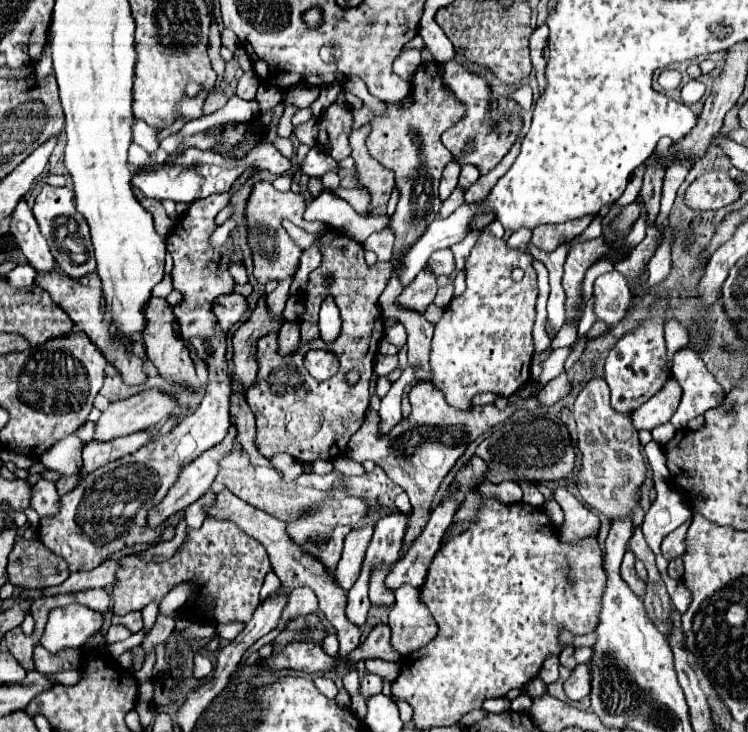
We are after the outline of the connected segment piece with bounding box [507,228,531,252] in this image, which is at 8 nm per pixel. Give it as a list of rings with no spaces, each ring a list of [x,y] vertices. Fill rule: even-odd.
[[[525,228],[525,232],[513,232],[507,244],[509,246],[515,246],[515,248],[521,248],[521,250],[525,250],[525,252],[529,252],[529,250],[527,250],[527,240],[529,240],[529,238],[531,238],[531,232]]]

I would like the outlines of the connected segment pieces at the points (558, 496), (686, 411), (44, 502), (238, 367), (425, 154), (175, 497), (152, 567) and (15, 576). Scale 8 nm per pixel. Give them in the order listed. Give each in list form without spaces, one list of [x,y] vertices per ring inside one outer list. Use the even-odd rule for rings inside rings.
[[[562,487],[554,490],[554,500],[561,506],[564,512],[563,524],[561,524],[561,536],[565,542],[583,540],[585,536],[599,532],[599,518],[587,510],[569,491]]]
[[[683,348],[673,358],[673,378],[683,388],[683,398],[677,412],[671,418],[671,424],[687,424],[699,414],[705,414],[711,408],[719,408],[727,394],[723,386],[711,376],[703,360],[689,348]]]
[[[45,480],[33,484],[33,510],[37,510],[41,518],[51,518],[59,512],[59,494],[55,490],[55,484],[49,484]]]
[[[265,298],[259,300],[249,320],[239,326],[233,336],[233,378],[241,380],[249,388],[257,376],[257,340],[267,332],[279,332],[283,322],[273,320],[267,312]]]
[[[427,62],[417,68],[411,78],[411,106],[403,108],[399,102],[387,104],[385,114],[377,116],[367,106],[361,106],[353,112],[353,130],[371,124],[371,132],[367,136],[369,154],[385,168],[395,174],[395,188],[399,192],[397,210],[393,214],[391,228],[395,232],[395,250],[393,260],[397,260],[397,252],[411,244],[425,232],[427,224],[435,220],[441,200],[437,196],[439,178],[443,168],[453,160],[449,150],[441,144],[441,134],[455,126],[465,116],[465,106],[459,102],[451,88],[441,78],[441,66],[437,62]]]
[[[231,426],[231,428],[229,428],[229,434],[225,436],[225,440],[223,440],[221,444],[217,444],[217,448],[211,448],[209,452],[203,452],[197,460],[193,460],[187,468],[181,470],[179,480],[173,484],[173,488],[167,492],[167,496],[165,496],[153,510],[149,510],[149,514],[147,514],[147,524],[149,524],[149,528],[159,528],[165,520],[169,520],[173,514],[181,512],[183,508],[187,508],[189,504],[193,504],[195,500],[199,500],[199,498],[209,490],[209,486],[213,484],[213,480],[215,480],[215,476],[217,476],[219,460],[225,458],[225,456],[235,448],[235,438],[237,438],[237,432],[235,432],[235,428]]]
[[[207,516],[203,520],[203,526],[199,530],[187,528],[187,536],[183,546],[165,562],[145,562],[139,554],[131,554],[127,558],[123,558],[119,562],[119,568],[115,572],[115,584],[113,584],[113,614],[129,614],[129,612],[137,612],[143,610],[149,602],[161,602],[163,596],[175,588],[181,582],[187,582],[193,590],[191,600],[185,604],[185,616],[195,618],[197,622],[201,622],[207,616],[207,622],[211,624],[227,624],[227,622],[243,622],[247,624],[257,608],[257,598],[259,598],[259,590],[265,582],[265,576],[271,572],[271,564],[269,564],[269,556],[267,552],[261,548],[261,542],[253,540],[251,536],[247,536],[243,530],[239,530],[233,522],[229,520],[217,520],[213,516]]]
[[[17,540],[7,564],[9,582],[19,588],[57,586],[69,578],[67,562],[49,552],[39,540]]]

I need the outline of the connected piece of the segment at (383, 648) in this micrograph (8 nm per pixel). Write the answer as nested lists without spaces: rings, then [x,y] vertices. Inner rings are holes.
[[[379,624],[377,628],[373,628],[373,632],[367,636],[367,640],[361,646],[357,646],[353,652],[347,654],[347,662],[349,664],[357,664],[359,660],[371,660],[371,658],[397,662],[399,654],[393,648],[387,648],[389,636],[391,636],[389,626]]]

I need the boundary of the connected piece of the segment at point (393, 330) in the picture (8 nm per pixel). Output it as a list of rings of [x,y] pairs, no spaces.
[[[397,322],[397,324],[394,324],[391,328],[385,329],[384,339],[400,350],[407,341],[407,334],[403,324]]]

